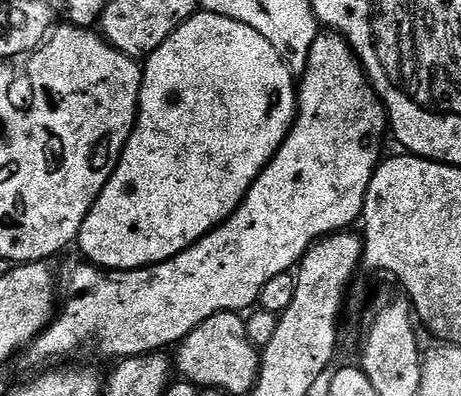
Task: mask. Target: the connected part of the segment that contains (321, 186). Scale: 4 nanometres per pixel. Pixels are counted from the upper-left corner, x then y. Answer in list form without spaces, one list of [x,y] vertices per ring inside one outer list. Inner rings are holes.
[[[332,29],[322,30],[316,37],[315,43],[311,45],[311,53],[307,57],[305,72],[299,76],[299,86],[297,89],[297,118],[293,120],[293,128],[289,130],[289,135],[283,141],[283,145],[275,153],[275,157],[259,173],[259,177],[251,185],[251,189],[245,194],[245,200],[237,206],[235,213],[230,219],[225,219],[213,231],[208,231],[199,241],[195,241],[185,251],[180,251],[175,257],[171,257],[162,263],[153,263],[150,267],[140,267],[134,271],[107,271],[104,267],[96,266],[88,261],[80,261],[69,272],[63,275],[63,302],[56,312],[55,318],[32,343],[29,344],[24,352],[25,359],[33,369],[41,369],[54,361],[65,361],[68,355],[73,355],[76,351],[81,351],[84,347],[94,347],[101,355],[106,355],[112,361],[130,359],[136,355],[152,355],[164,352],[165,347],[172,348],[180,344],[182,339],[186,339],[191,332],[199,325],[203,325],[205,319],[210,319],[213,315],[218,315],[224,311],[234,313],[245,313],[250,310],[260,300],[263,285],[271,281],[271,277],[279,277],[279,273],[293,271],[301,258],[308,253],[309,248],[319,239],[325,238],[338,231],[344,231],[354,226],[353,222],[362,218],[365,209],[365,198],[367,189],[371,185],[371,177],[377,172],[377,165],[382,158],[381,147],[377,142],[381,139],[381,134],[387,131],[387,116],[385,107],[381,104],[381,98],[373,89],[365,68],[362,67],[357,54],[351,49],[347,40],[338,35]]]

